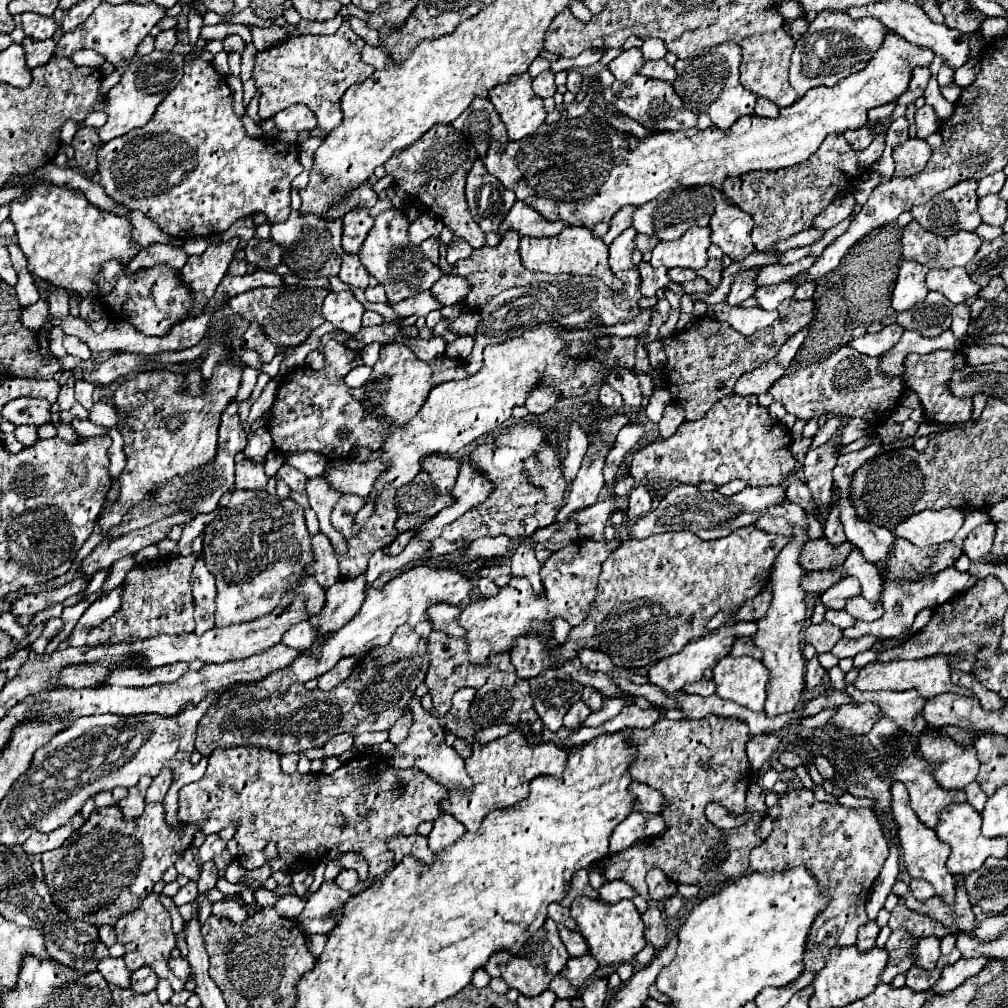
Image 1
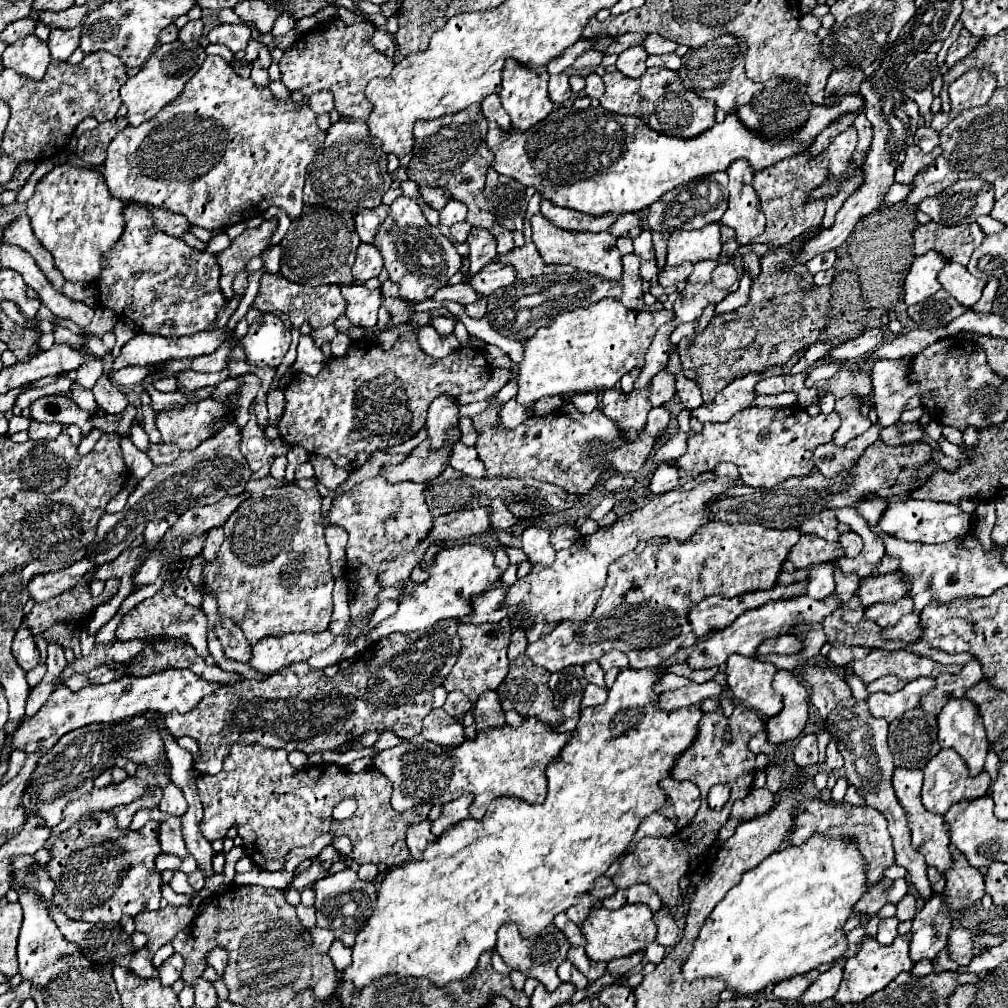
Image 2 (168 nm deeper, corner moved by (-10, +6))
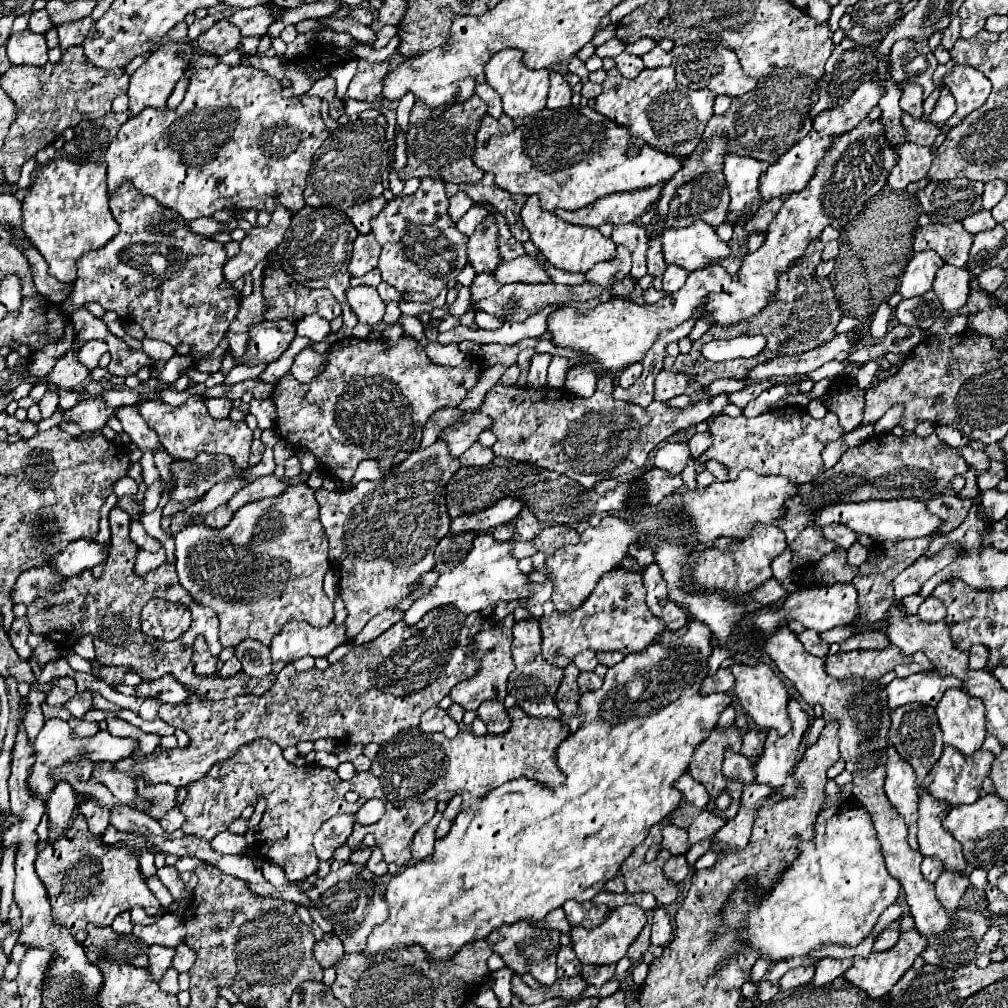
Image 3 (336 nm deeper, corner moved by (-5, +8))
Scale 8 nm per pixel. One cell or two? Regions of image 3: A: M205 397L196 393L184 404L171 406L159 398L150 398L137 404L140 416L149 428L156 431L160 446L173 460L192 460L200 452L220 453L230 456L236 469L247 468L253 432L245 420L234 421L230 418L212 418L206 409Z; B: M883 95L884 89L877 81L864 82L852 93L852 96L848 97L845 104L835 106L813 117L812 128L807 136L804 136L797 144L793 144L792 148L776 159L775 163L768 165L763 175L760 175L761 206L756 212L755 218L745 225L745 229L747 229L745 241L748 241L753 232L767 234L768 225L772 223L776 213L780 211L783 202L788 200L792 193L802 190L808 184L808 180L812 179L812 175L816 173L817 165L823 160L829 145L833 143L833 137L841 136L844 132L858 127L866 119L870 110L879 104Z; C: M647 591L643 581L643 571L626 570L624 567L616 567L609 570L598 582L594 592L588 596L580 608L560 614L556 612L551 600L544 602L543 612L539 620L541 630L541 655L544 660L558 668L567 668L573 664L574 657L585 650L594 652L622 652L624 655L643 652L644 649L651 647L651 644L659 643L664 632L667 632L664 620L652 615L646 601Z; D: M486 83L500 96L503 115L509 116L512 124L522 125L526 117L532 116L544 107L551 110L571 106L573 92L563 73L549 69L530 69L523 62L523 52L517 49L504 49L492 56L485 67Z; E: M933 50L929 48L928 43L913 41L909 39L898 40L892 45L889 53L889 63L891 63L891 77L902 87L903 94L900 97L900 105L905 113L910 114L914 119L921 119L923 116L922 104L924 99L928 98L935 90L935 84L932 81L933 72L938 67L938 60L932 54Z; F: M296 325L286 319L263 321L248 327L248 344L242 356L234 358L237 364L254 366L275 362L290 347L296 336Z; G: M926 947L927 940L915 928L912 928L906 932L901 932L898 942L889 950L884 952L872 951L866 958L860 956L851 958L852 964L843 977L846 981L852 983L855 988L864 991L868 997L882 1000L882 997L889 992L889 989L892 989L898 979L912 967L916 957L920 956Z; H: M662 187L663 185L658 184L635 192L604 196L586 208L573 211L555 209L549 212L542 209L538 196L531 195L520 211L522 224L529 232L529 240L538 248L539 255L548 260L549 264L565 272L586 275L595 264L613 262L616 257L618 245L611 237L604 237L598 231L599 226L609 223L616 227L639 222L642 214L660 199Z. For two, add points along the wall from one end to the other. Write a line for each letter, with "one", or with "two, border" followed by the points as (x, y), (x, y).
A: one
B: two, border (788, 195), (778, 195), (761, 203)
C: one
D: two, border (550, 70), (548, 72), (549, 85), (546, 94), (546, 106)
E: two, border (899, 83), (909, 82), (917, 84), (922, 90), (923, 99)
F: one
G: one
H: two, border (552, 212), (570, 223), (597, 228)

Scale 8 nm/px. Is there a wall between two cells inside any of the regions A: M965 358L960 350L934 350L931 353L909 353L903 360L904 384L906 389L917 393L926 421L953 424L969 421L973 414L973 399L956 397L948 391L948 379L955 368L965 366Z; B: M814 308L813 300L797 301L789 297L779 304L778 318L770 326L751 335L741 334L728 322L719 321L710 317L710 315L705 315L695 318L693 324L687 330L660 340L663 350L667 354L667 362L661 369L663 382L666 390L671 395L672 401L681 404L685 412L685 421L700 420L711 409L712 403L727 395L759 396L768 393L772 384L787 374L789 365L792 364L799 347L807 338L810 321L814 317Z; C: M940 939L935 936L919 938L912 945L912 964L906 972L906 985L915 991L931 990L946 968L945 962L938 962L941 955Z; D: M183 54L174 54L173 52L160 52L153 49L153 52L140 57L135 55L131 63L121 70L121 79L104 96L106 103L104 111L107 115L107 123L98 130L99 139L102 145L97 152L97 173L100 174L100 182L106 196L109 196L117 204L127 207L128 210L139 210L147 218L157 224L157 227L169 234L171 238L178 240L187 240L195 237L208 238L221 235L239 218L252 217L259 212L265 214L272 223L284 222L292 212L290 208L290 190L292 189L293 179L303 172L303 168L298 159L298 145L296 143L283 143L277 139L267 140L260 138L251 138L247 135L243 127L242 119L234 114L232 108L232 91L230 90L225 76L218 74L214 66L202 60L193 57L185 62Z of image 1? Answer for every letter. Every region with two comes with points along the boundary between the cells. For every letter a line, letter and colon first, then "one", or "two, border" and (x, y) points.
A: one
B: two, border (809, 323), (794, 333), (773, 357), (753, 370), (747, 371), (734, 384), (732, 393)
C: two, border (937, 961), (930, 969), (914, 966)
D: two, border (185, 62), (176, 86), (142, 126), (134, 127), (102, 143)

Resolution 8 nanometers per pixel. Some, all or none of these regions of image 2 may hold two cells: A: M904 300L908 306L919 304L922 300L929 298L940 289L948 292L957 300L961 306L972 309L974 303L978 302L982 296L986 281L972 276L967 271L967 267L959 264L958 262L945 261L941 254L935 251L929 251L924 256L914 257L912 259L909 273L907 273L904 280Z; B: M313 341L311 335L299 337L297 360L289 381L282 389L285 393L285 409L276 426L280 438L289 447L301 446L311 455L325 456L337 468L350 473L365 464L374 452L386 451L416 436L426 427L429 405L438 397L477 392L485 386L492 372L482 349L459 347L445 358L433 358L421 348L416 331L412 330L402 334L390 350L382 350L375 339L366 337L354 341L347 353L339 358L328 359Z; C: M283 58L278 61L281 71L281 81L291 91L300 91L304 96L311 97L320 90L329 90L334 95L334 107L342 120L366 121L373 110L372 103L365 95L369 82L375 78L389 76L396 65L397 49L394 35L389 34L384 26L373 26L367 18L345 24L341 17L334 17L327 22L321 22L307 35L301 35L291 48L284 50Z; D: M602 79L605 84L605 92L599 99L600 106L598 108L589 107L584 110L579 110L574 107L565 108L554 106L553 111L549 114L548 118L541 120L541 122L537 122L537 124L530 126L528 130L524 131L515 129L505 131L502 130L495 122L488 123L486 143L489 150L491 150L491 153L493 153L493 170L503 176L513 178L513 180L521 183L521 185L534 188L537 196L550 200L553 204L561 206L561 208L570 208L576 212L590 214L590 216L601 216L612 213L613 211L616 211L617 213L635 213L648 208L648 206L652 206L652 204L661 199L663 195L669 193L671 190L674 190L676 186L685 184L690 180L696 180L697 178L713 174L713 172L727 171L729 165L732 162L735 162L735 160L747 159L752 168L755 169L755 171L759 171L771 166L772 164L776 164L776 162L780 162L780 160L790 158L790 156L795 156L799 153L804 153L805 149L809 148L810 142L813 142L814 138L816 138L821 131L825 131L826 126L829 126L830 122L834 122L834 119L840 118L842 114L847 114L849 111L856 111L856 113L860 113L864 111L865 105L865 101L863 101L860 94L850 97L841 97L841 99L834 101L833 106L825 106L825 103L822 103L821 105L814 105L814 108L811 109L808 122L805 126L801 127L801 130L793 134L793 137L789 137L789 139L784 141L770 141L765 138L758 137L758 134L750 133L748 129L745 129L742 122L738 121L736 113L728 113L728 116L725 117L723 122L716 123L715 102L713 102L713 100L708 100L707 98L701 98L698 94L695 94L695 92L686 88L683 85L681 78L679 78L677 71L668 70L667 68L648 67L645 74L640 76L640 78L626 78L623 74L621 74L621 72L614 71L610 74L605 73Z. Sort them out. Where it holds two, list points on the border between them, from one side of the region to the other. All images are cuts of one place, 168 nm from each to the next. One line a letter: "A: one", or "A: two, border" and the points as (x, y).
A: two, border (946, 261), (937, 275), (938, 282), (942, 288)
B: two, border (329, 359), (325, 367), (315, 376), (300, 371), (293, 372)
C: two, border (376, 26), (369, 36), (369, 42), (387, 56), (394, 57)
D: two, border (600, 106), (610, 112), (638, 117), (651, 129), (669, 136), (692, 138), (715, 122)

